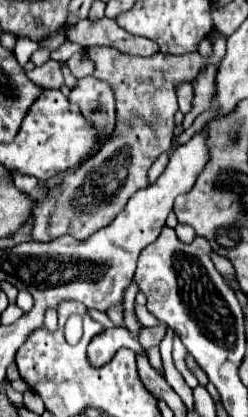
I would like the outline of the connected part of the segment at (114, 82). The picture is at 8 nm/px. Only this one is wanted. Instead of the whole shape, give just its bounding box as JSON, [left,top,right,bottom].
[32,39,226,243]

